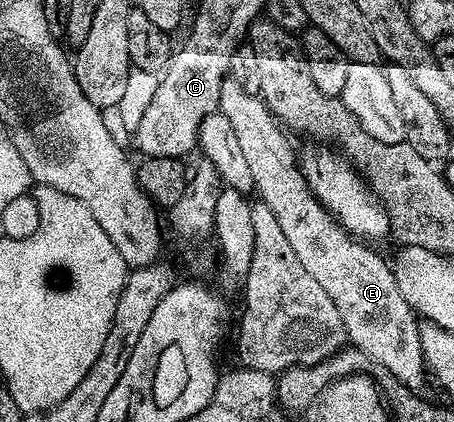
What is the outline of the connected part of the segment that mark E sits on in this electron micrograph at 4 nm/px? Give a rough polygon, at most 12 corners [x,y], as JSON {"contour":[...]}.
{"contour":[[233,77],[217,110],[253,190],[345,337],[415,391],[421,329],[376,249],[309,189],[281,124]]}

